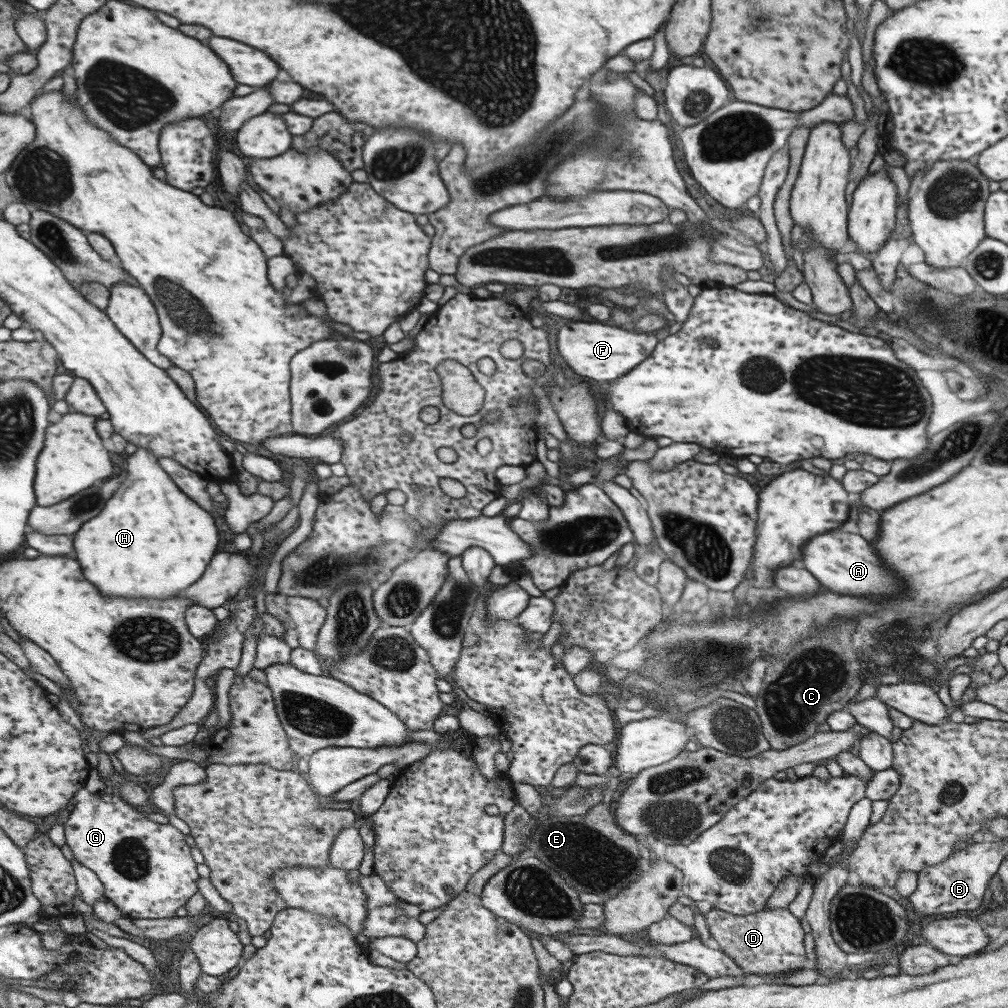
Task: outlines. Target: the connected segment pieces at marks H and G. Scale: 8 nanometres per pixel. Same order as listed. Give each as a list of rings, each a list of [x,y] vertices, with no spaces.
[[[138,447],[129,456],[127,470],[130,476],[121,486],[119,494],[109,500],[105,510],[85,524],[85,530],[75,536],[77,558],[85,570],[85,578],[93,582],[101,594],[109,598],[149,598],[151,601],[165,601],[189,590],[205,575],[212,564],[217,548],[221,544],[219,528],[215,518],[191,500],[181,487],[159,464],[160,457],[147,447]]]
[[[82,789],[75,794],[74,799],[76,803],[64,824],[67,845],[79,863],[99,875],[106,888],[106,898],[114,902],[125,916],[133,919],[177,917],[177,910],[183,908],[191,900],[191,896],[199,892],[197,884],[200,865],[193,860],[185,834],[170,823],[158,824],[149,820],[141,813],[143,808],[129,804],[118,793],[100,795]]]

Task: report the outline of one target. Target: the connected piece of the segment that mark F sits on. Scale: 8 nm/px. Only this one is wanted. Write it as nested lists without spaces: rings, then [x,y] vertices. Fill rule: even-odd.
[[[567,321],[559,328],[555,344],[558,344],[559,359],[565,370],[597,382],[609,382],[624,377],[647,358],[655,346],[655,336],[651,333],[633,334],[606,322]]]

